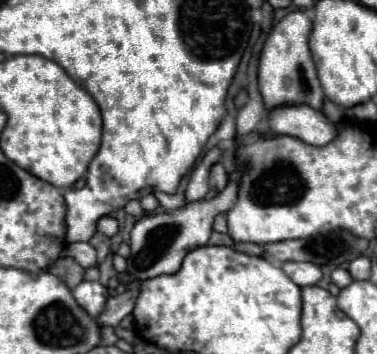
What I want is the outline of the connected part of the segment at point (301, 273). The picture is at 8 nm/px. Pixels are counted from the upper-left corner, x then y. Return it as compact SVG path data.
M286 261L282 265L284 273L300 287L306 285L316 285L322 279L322 271L318 265L314 263L296 263L296 261Z

